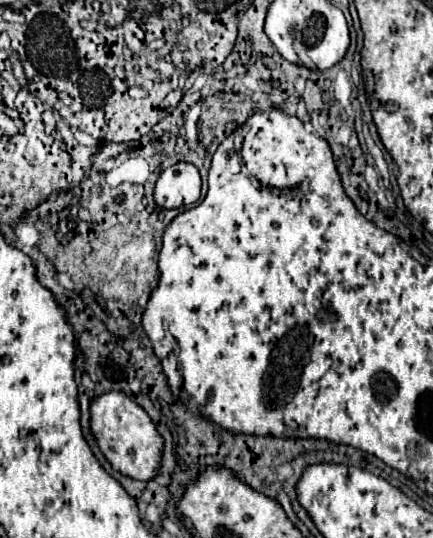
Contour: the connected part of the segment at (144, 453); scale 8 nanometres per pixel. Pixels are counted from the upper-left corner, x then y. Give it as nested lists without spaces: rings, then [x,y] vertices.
[[[110,391],[94,399],[90,411],[90,427],[98,441],[98,447],[116,471],[138,481],[152,481],[156,475],[160,475],[164,439],[148,413],[138,403],[134,403],[128,395],[120,391]]]

